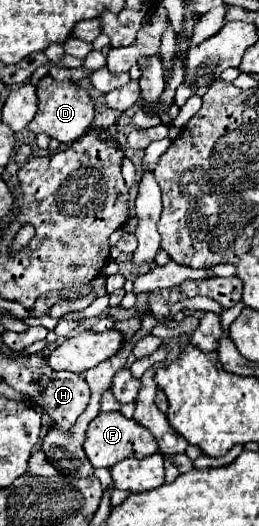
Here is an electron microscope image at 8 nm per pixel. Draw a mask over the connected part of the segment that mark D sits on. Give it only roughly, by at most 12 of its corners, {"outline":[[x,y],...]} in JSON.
{"outline":[[43,76],[29,122],[71,144],[87,132],[93,102],[73,82]]}

